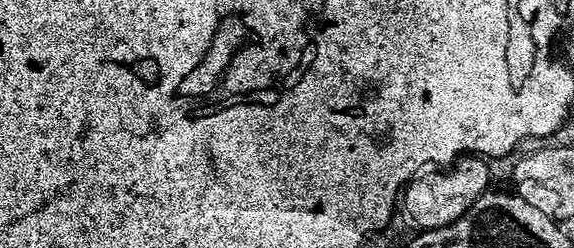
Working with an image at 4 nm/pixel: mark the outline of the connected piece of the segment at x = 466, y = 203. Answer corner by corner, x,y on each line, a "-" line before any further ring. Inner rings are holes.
464,155
459,157
445,173
435,169
424,172
408,182
404,188
401,203
416,228
436,229
455,222
485,193
489,188
491,173
489,164
482,156
-
433,172
433,173
431,173

